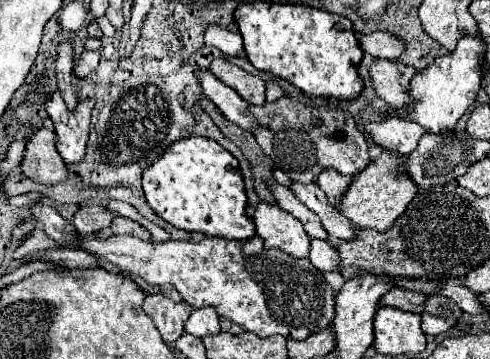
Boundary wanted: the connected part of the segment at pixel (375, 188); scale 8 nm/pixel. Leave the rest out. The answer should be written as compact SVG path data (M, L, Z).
M384 150L374 162L368 164L366 170L362 170L354 178L354 182L350 184L344 196L340 212L344 212L344 216L348 216L352 224L358 228L372 228L378 232L388 230L394 224L394 220L412 202L412 198L416 196L416 188L418 188L416 182L410 178L410 174L404 172L404 162L406 162L404 154Z

